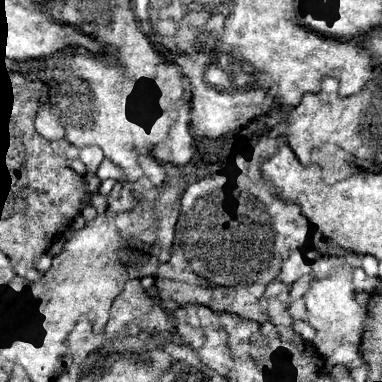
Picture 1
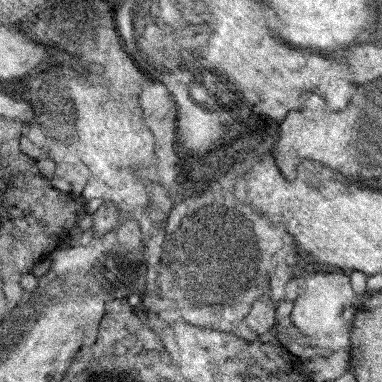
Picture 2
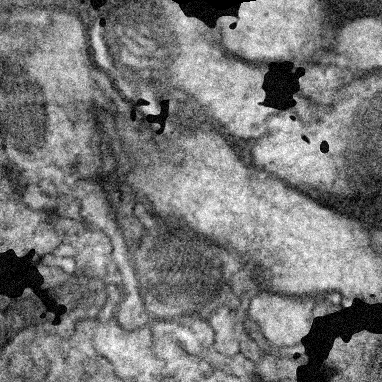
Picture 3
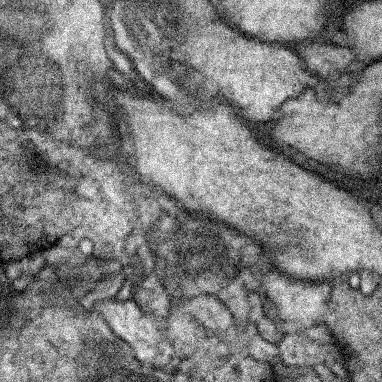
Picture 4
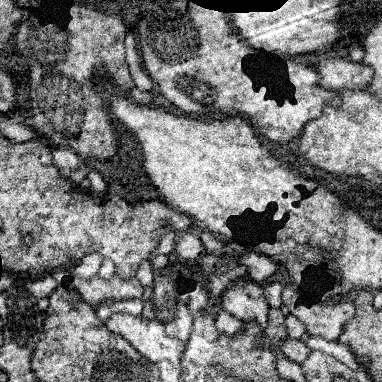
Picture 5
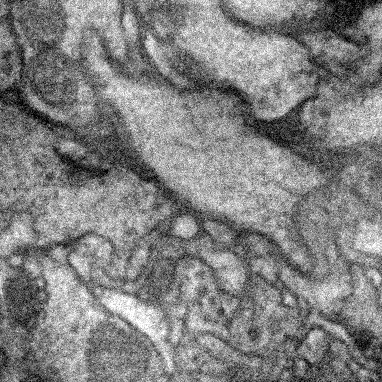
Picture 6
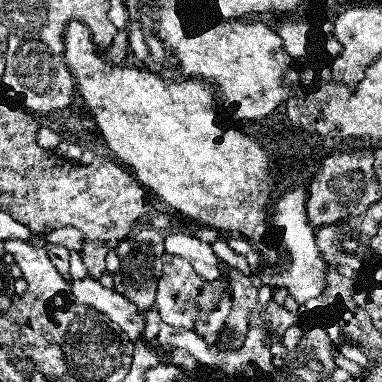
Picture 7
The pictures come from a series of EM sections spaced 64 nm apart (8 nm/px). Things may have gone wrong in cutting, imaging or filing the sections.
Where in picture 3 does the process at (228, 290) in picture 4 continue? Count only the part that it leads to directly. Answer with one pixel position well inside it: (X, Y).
(225, 321)

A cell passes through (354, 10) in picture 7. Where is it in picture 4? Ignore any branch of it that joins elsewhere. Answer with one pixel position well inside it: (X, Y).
(381, 28)

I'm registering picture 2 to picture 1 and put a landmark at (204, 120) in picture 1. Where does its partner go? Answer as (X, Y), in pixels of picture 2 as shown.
(189, 139)

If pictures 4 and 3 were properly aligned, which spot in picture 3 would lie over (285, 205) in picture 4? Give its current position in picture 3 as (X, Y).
(266, 223)

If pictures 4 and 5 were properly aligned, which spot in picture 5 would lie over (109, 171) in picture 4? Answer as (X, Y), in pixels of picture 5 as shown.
(133, 191)

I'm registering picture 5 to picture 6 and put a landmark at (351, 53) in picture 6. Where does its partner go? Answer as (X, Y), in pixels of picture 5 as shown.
(354, 74)

